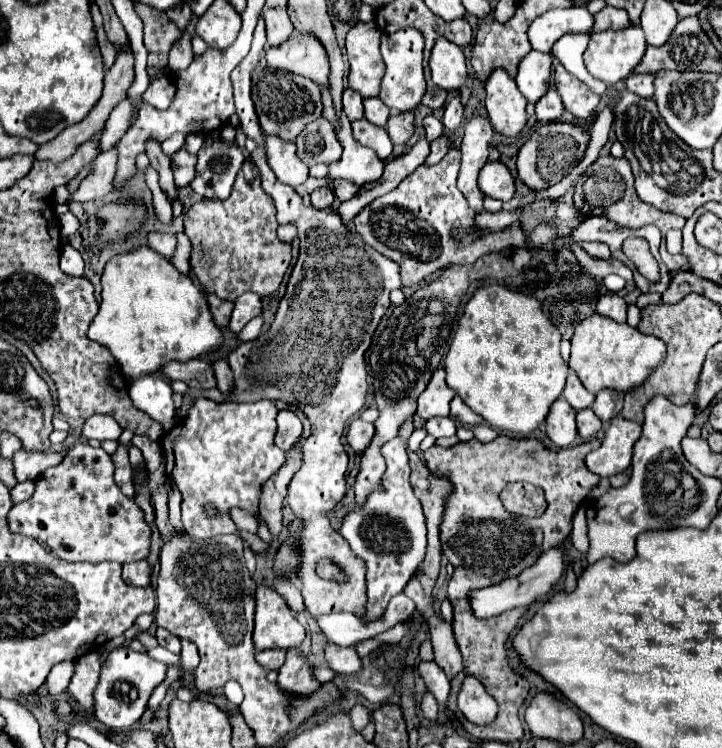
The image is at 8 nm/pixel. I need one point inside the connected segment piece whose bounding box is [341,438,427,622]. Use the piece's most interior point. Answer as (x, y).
(388, 531)

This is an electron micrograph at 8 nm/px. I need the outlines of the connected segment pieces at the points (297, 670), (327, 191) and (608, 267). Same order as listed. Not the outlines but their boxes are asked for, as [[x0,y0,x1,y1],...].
[[277,650,319,698],[311,186,335,210],[565,244,633,282]]

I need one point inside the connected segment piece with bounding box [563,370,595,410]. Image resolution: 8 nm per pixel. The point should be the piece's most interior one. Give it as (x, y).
(575, 393)

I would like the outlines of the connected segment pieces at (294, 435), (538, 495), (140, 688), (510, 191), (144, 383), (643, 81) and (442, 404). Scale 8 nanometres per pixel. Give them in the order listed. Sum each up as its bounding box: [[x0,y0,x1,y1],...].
[[275,410,303,450],[501,482,545,514],[95,648,165,728],[479,160,515,202],[129,376,177,432],[625,74,653,98],[417,368,455,420]]

